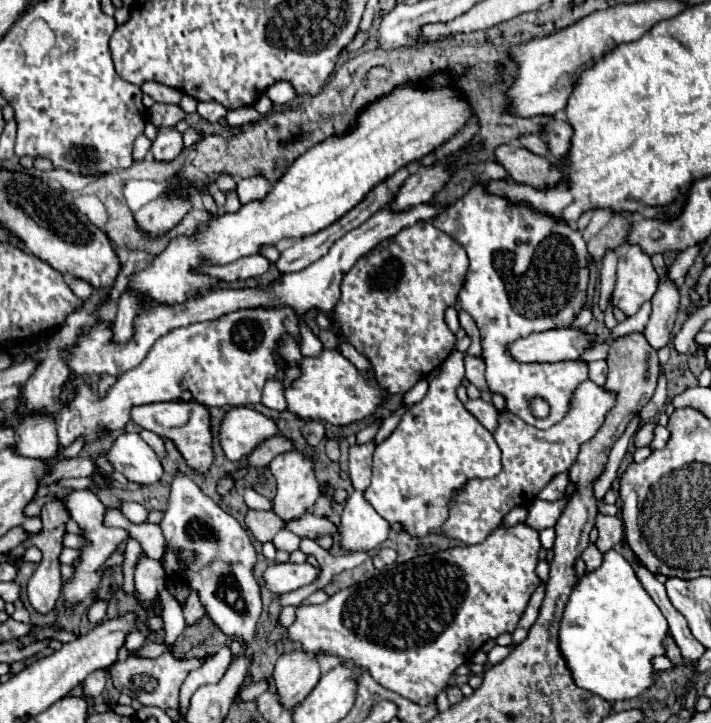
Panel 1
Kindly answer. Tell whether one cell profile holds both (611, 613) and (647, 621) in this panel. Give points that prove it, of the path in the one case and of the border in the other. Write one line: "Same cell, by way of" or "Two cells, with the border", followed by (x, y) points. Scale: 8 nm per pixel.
Same cell, by way of (612, 622)

